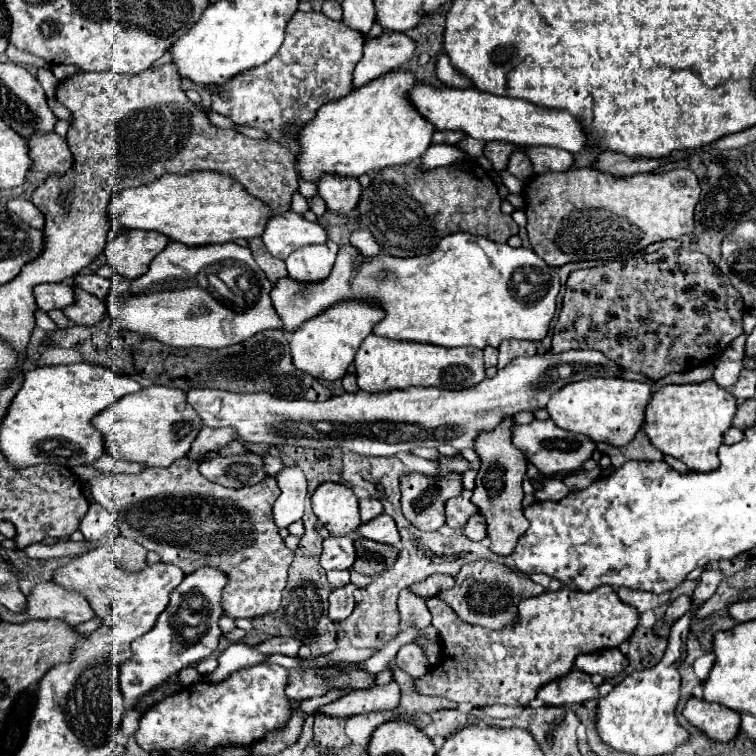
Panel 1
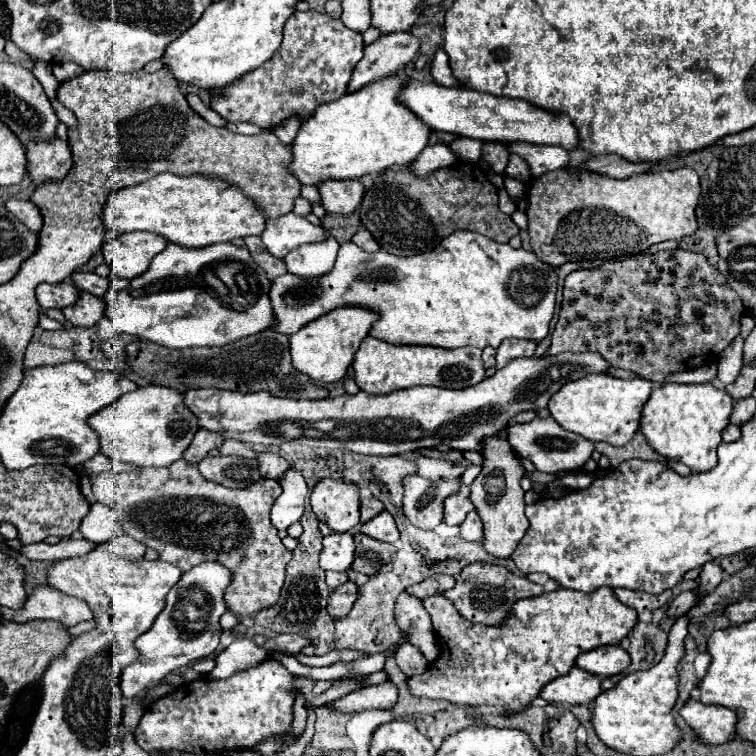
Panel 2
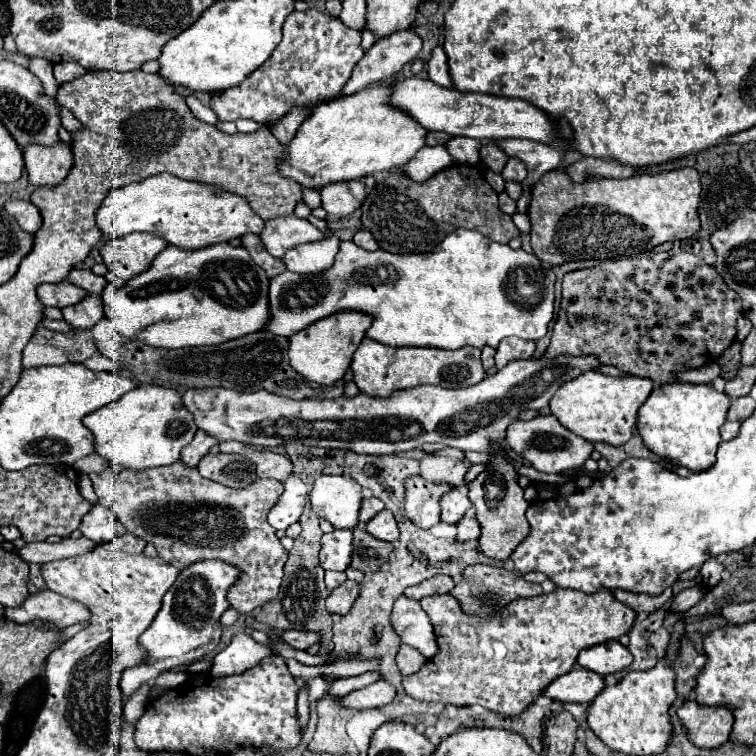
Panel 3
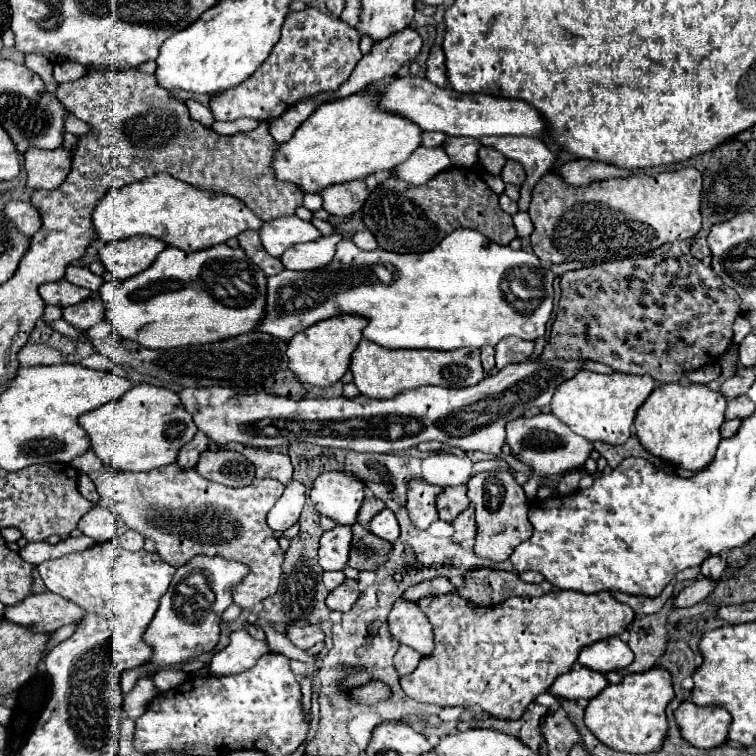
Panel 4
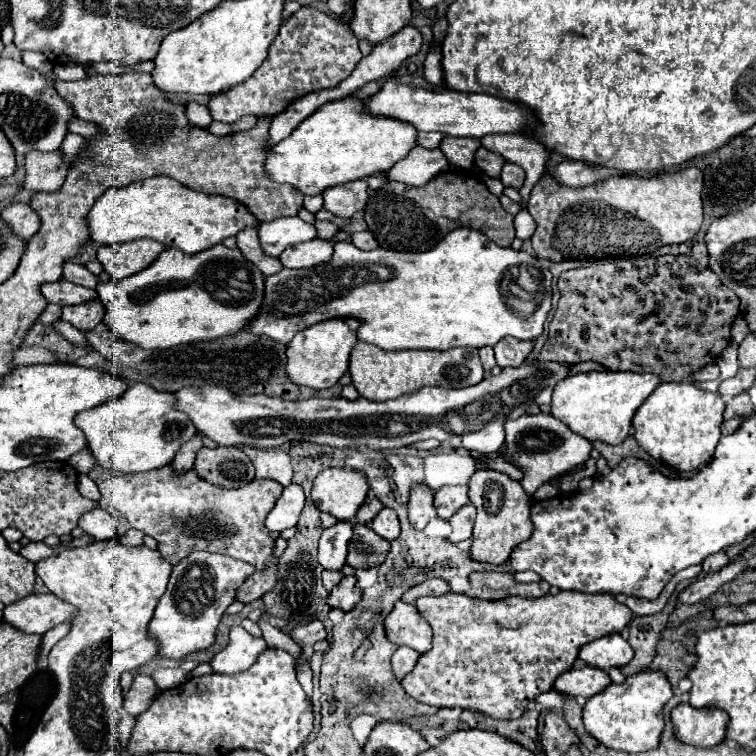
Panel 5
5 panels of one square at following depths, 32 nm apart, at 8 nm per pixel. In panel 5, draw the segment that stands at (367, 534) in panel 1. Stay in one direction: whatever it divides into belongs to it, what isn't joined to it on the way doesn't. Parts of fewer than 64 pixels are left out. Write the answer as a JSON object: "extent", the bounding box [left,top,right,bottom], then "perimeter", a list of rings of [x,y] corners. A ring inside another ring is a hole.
{"extent":[370,508,400,540],"perimeter":[[[382,508],[378,516],[370,522],[370,528],[386,540],[394,540],[400,534],[400,522],[392,508]]]}

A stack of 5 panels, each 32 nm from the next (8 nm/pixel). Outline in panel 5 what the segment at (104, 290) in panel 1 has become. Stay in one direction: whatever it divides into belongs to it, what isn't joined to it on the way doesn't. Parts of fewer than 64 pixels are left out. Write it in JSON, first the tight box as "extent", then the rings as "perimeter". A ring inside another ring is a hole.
{"extent":[62,262,98,288],"perimeter":[[[64,262],[64,270],[62,270],[62,276],[74,284],[80,284],[80,286],[86,286],[86,288],[96,288],[98,286],[98,278],[88,272],[84,266],[80,264],[74,264],[74,262]]]}

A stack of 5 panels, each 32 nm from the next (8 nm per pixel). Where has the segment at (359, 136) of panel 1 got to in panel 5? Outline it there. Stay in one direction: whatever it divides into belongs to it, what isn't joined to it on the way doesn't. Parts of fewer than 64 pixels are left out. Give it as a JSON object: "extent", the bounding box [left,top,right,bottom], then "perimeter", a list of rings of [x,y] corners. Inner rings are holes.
{"extent":[264,98,416,196],"perimeter":[[[342,98],[320,106],[314,114],[302,120],[286,140],[270,148],[264,162],[266,176],[278,184],[290,184],[302,194],[318,196],[336,184],[366,180],[378,172],[386,172],[392,164],[396,164],[396,160],[400,160],[400,156],[406,156],[410,148],[416,146],[416,130],[408,128],[408,124],[400,124],[398,120],[380,120],[380,116],[356,116],[352,108],[356,108],[356,100]]]}

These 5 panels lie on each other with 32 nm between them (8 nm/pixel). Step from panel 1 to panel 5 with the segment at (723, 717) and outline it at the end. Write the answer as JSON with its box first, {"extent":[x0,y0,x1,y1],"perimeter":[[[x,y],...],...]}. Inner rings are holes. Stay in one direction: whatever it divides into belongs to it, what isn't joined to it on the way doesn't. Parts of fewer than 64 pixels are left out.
{"extent":[670,704,728,748],"perimeter":[[[678,704],[670,714],[670,722],[676,740],[696,748],[712,748],[724,740],[728,716],[718,708],[692,708],[690,704]]]}

